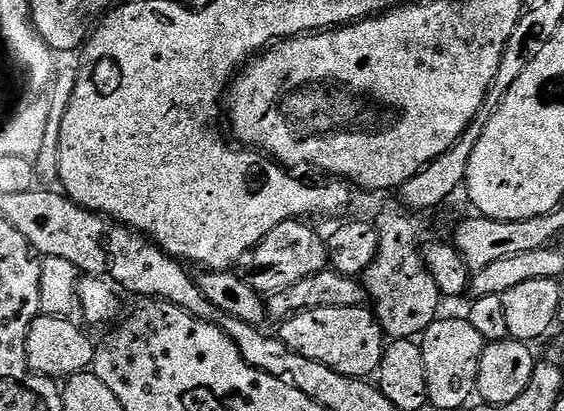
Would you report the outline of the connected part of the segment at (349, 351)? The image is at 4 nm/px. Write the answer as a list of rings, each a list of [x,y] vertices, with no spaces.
[[[364,306],[354,308],[314,308],[303,310],[279,323],[278,337],[294,352],[306,356],[306,360],[318,360],[342,376],[368,378],[380,369],[384,355],[386,335],[376,321],[376,315]]]

